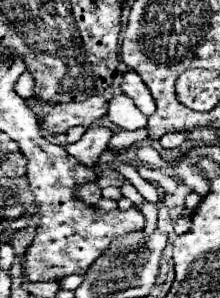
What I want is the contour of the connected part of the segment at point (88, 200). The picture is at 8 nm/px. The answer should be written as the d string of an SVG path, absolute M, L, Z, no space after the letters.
M84 181L84 183L80 183L80 185L74 189L74 195L76 195L80 201L84 201L86 205L94 205L94 203L98 203L98 199L102 197L102 189L98 187L96 181Z

